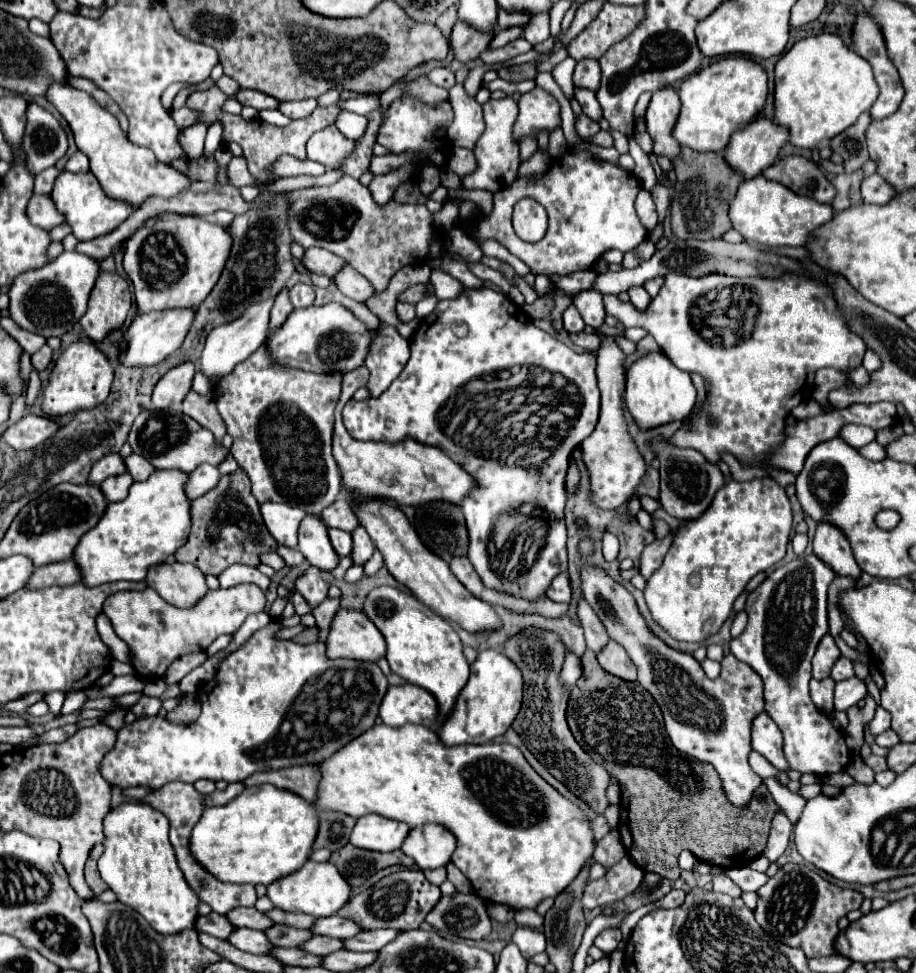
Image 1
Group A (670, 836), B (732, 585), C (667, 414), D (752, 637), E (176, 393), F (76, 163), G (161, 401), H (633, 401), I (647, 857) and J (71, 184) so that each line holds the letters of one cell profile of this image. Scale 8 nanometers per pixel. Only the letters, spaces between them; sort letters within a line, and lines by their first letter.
A I
B
C H
D
E G
F
J

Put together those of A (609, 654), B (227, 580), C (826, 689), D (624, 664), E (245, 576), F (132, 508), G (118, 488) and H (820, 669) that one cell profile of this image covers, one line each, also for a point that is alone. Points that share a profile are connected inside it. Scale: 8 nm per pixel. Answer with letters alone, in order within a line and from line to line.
A D
B E
C
F
G
H

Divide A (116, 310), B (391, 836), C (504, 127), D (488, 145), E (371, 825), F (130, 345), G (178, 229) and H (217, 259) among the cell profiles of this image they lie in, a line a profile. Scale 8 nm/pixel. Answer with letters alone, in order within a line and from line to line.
A
B E
C D
F
G H

